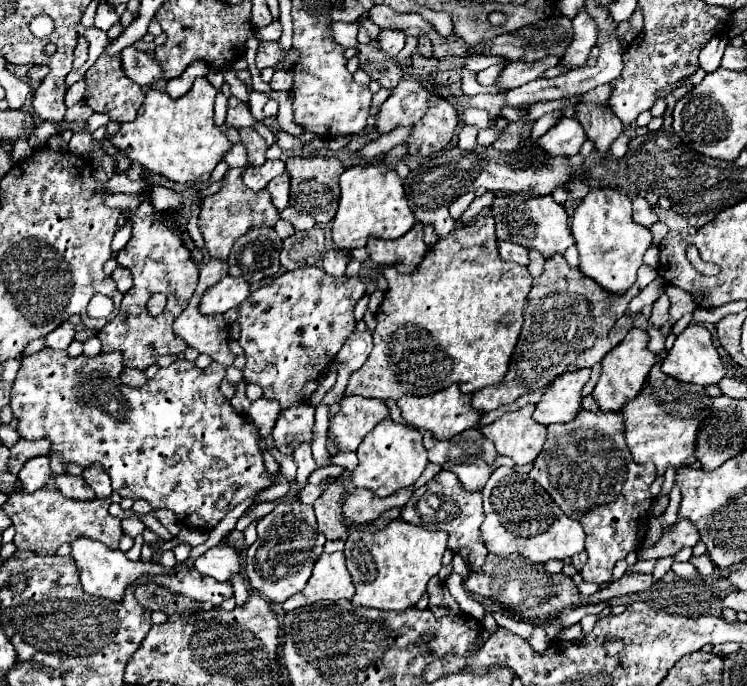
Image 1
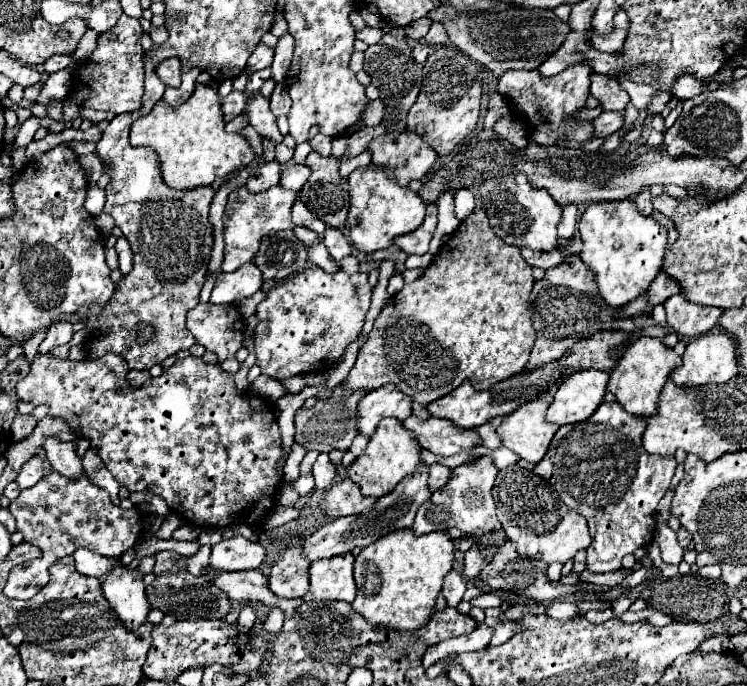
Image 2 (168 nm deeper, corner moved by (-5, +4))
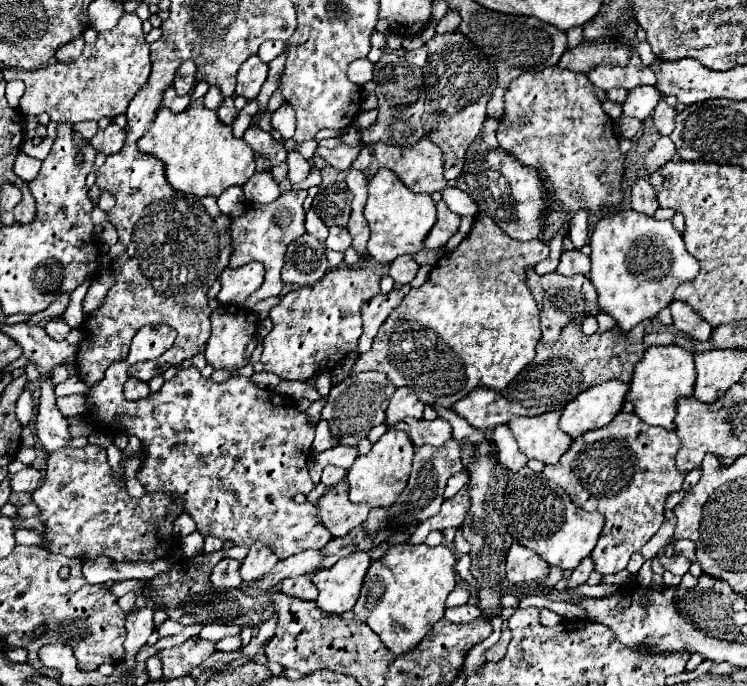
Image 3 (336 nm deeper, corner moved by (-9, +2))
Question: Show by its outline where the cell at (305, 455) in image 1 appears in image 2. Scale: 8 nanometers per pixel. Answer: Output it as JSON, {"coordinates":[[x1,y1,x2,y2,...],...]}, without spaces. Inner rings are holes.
{"coordinates":[[320,454,312,466,312,474,316,478,316,490,326,490,336,478,336,466,330,462,328,454]]}

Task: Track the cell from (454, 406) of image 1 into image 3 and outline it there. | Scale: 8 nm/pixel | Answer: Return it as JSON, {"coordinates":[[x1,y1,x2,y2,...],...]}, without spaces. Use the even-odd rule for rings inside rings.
{"coordinates":[[640,322,628,334,624,334,618,326,604,334,584,336,578,324,568,324,560,340,554,344,540,342,536,346,536,358,530,366,526,366,504,390,494,392,486,388,476,388,458,400,452,410,462,416,470,426,478,430,490,430,498,424,508,424,514,416,538,416,550,410,562,410,566,402,570,402,576,394,586,390,588,386,606,382,606,380,632,380,632,370,636,362,644,354,644,328,648,322]]}

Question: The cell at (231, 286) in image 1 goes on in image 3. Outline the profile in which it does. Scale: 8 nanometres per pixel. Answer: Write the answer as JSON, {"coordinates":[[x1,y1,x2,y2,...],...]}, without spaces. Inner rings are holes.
{"coordinates":[[250,262,242,268,226,268,220,276,222,290,218,292,220,304,244,304,250,294,254,294,264,282,262,262]]}

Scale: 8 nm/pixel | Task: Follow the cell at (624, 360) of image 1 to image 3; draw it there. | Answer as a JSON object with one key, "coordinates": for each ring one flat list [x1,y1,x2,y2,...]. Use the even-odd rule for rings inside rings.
{"coordinates":[[676,344,650,346,644,352,644,358,636,364,626,400,634,404,634,414,638,414,646,424,674,430,674,416,676,416,674,400,678,400,680,396,692,396,694,380,696,380,696,372,694,372,692,352,686,352]]}

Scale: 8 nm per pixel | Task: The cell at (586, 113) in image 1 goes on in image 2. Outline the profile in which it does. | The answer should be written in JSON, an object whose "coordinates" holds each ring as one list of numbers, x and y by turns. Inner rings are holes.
{"coordinates":[[592,74,592,86,590,94,600,100,600,106,604,110,618,110,624,112,626,104,630,102,630,96,614,76,604,76,604,74]]}

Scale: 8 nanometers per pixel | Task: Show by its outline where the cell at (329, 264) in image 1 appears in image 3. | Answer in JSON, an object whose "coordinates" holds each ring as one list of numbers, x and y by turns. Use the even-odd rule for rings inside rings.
{"coordinates":[[340,226,330,228,330,236,326,238,326,246,328,246,330,250,344,252,350,244,352,244,352,236,348,234,346,228,340,228]]}

